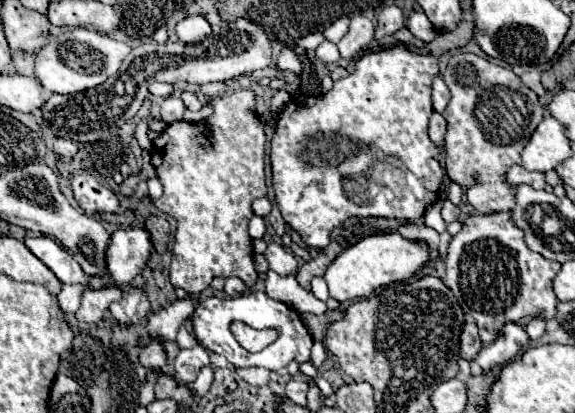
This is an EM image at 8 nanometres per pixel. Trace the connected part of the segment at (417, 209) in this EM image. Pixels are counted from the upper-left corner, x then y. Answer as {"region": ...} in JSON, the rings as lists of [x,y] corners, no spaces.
{"region":[[[398,44],[386,50],[370,50],[364,52],[358,62],[356,62],[356,70],[352,74],[348,74],[342,80],[336,80],[332,90],[328,90],[322,96],[300,96],[290,100],[278,116],[276,122],[276,130],[272,136],[272,154],[270,154],[270,164],[272,164],[272,186],[274,186],[274,196],[276,196],[276,204],[284,216],[284,220],[292,226],[292,230],[296,230],[300,234],[300,238],[304,240],[306,246],[310,248],[318,248],[324,250],[330,244],[330,232],[342,224],[344,220],[352,218],[352,216],[376,216],[376,218],[406,218],[406,220],[420,220],[426,212],[426,208],[430,204],[434,204],[438,200],[438,192],[442,186],[442,178],[444,178],[444,168],[438,162],[438,148],[436,144],[430,140],[428,136],[428,120],[432,116],[432,100],[430,100],[430,92],[432,92],[432,78],[438,74],[438,58],[432,54],[416,54],[410,52],[406,46]]]}

